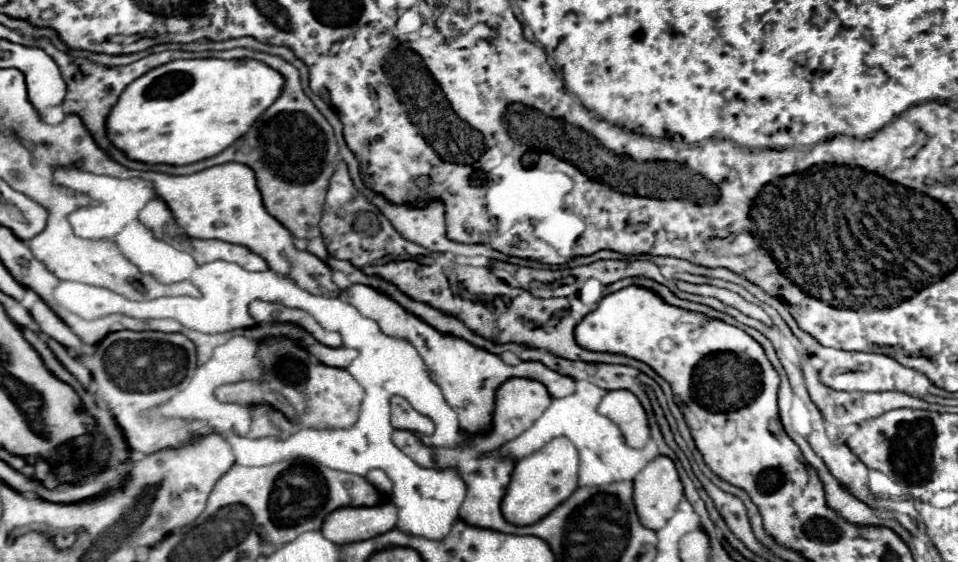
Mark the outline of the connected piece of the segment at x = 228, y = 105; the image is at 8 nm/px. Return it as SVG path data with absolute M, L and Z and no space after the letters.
M174 60L136 78L120 94L120 102L108 114L108 138L128 158L144 164L186 166L212 158L244 136L256 118L280 96L284 78L258 60Z

